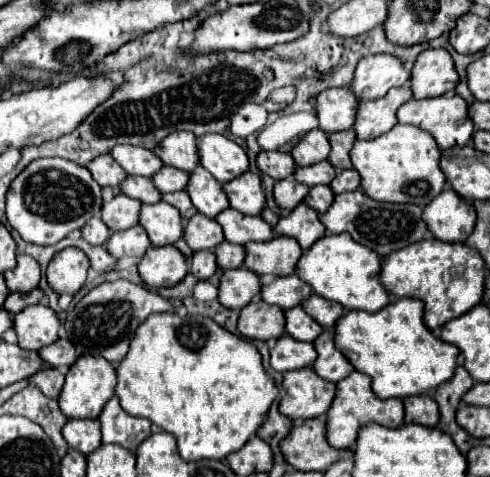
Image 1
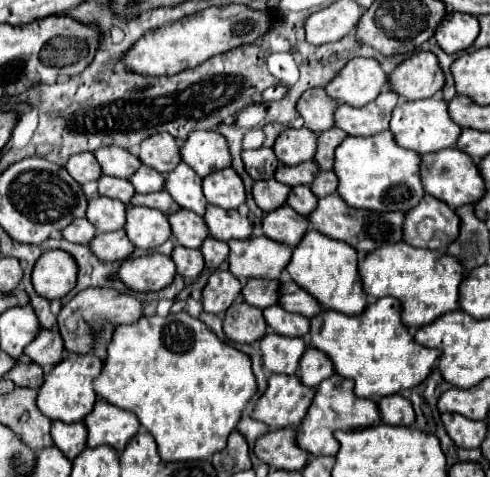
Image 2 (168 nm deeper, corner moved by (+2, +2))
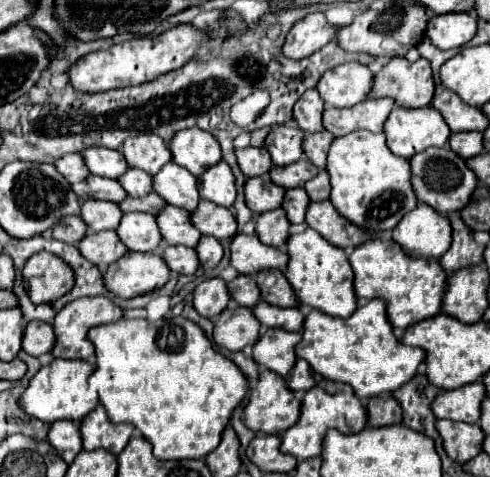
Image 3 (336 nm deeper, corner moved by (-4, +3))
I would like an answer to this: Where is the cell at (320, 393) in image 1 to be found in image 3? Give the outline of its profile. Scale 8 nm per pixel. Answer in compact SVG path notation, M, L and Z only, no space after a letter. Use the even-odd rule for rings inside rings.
M262 370L244 406L244 424L258 434L282 436L298 420L298 410L300 400L288 390L286 380Z

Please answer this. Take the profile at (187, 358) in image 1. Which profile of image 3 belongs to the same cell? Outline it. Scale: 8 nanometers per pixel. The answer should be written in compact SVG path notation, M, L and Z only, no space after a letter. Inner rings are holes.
M182 316L156 322L118 320L114 324L94 326L88 332L88 340L94 344L96 352L96 368L94 374L88 376L88 392L98 394L98 404L104 406L110 422L134 424L152 444L152 454L158 460L204 458L210 454L210 450L218 446L232 410L248 392L248 380L238 366L214 352L212 342L204 336L200 326Z

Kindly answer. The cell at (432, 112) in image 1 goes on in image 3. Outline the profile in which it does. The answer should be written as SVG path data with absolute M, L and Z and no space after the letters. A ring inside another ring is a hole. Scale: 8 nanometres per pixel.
M396 106L384 124L384 134L390 152L408 160L430 146L444 146L450 128L432 106L416 110Z

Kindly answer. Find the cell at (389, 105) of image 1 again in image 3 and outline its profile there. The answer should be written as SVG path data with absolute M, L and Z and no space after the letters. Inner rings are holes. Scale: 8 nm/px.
M390 98L364 100L352 108L326 108L322 114L322 124L336 138L354 130L382 132L386 114L390 114L392 108L394 100Z

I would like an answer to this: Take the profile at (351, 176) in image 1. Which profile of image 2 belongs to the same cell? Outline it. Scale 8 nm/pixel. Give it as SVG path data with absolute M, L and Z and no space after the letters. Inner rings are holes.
M320 171L320 175L310 185L310 189L318 197L326 197L326 195L334 193L338 189L338 177L336 177L336 173L334 171Z

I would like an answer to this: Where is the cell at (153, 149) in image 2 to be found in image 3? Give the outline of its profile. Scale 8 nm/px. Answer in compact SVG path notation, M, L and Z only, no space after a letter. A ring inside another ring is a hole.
M140 134L136 138L128 138L120 150L130 168L140 168L148 174L156 174L166 162L170 162L170 150L166 150L166 142L156 134Z

